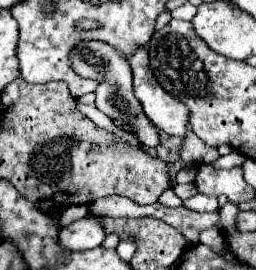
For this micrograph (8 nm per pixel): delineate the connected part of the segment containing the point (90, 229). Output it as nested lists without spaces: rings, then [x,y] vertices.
[[[90,210],[84,218],[62,228],[60,244],[68,250],[90,250],[90,248],[100,246],[102,240],[106,238],[106,230],[100,220],[102,216],[104,214]]]

